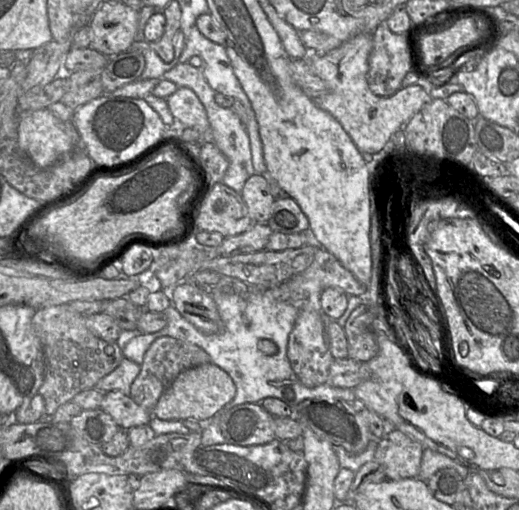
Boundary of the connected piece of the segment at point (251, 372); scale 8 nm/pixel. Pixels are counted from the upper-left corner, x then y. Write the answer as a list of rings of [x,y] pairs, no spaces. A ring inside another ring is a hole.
[[[210,288],[210,295],[216,303],[222,322],[222,329],[215,334],[205,334],[187,321],[170,305],[164,314],[167,325],[155,333],[124,333],[123,356],[139,365],[142,364],[146,351],[159,337],[170,336],[183,342],[196,345],[208,353],[211,363],[223,369],[232,378],[236,386],[234,399],[225,406],[225,410],[242,404],[261,404],[266,398],[277,398],[291,407],[307,399],[341,399],[356,402],[354,389],[334,387],[329,383],[308,388],[301,383],[293,371],[287,357],[288,337],[299,312],[296,304],[285,303],[269,298],[263,293],[265,289],[253,288],[246,299],[234,292],[222,292],[218,288]],[[260,339],[273,341],[278,351],[275,355],[265,355],[258,349]]]

